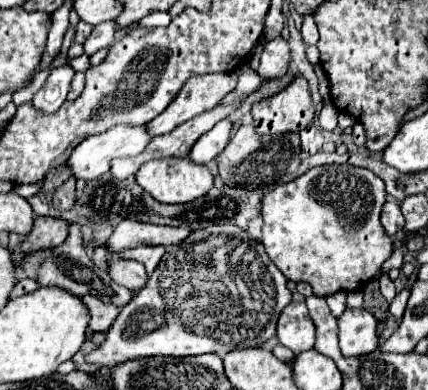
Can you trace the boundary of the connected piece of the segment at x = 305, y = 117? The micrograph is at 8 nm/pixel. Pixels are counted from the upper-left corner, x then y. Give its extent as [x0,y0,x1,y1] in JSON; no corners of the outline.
[252,76,314,134]

